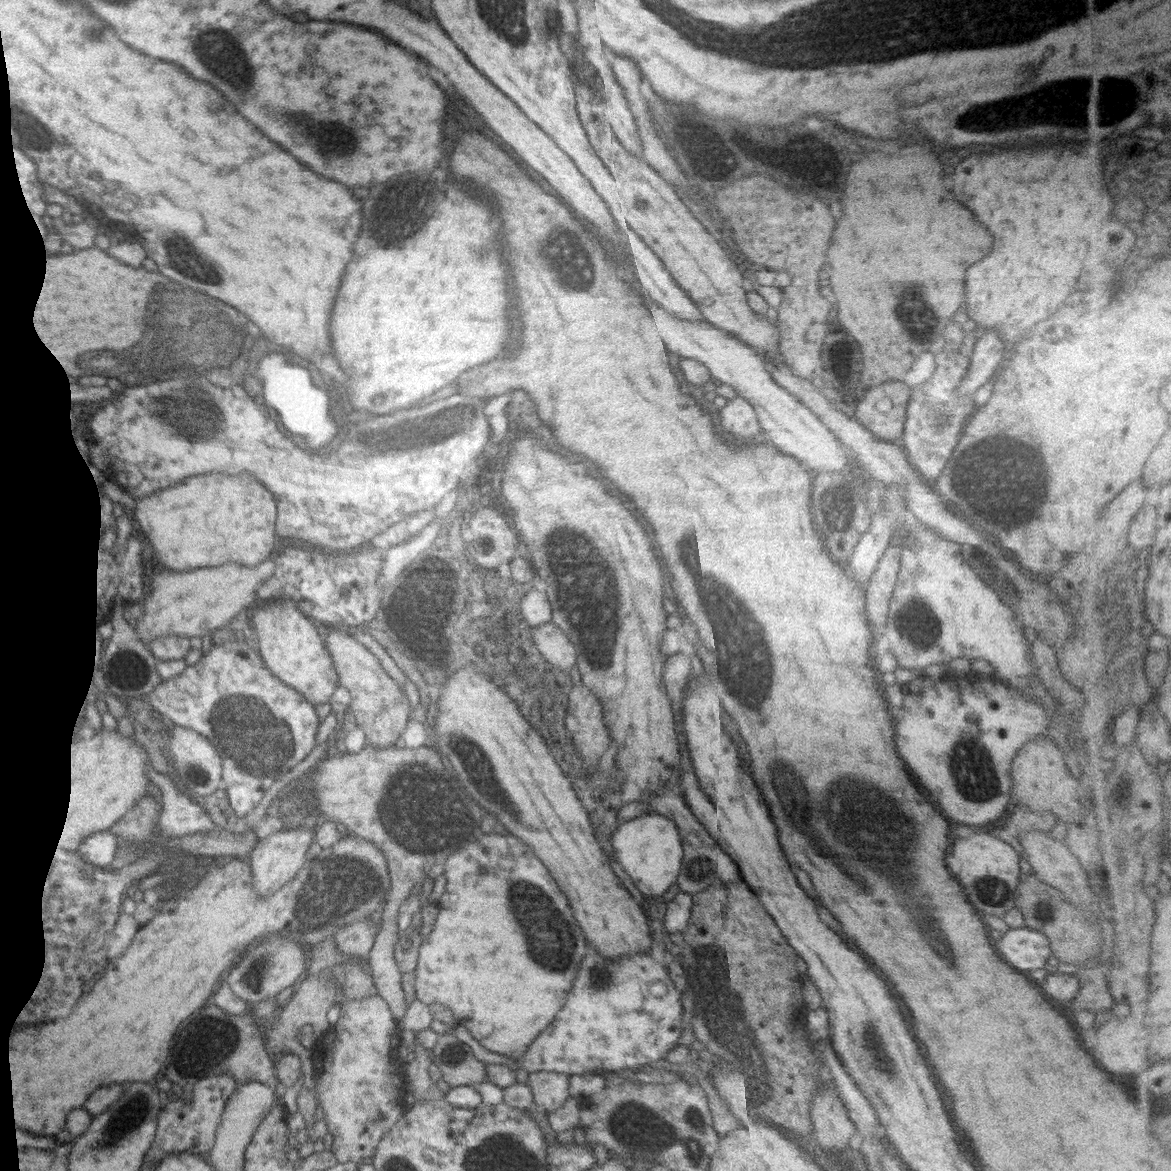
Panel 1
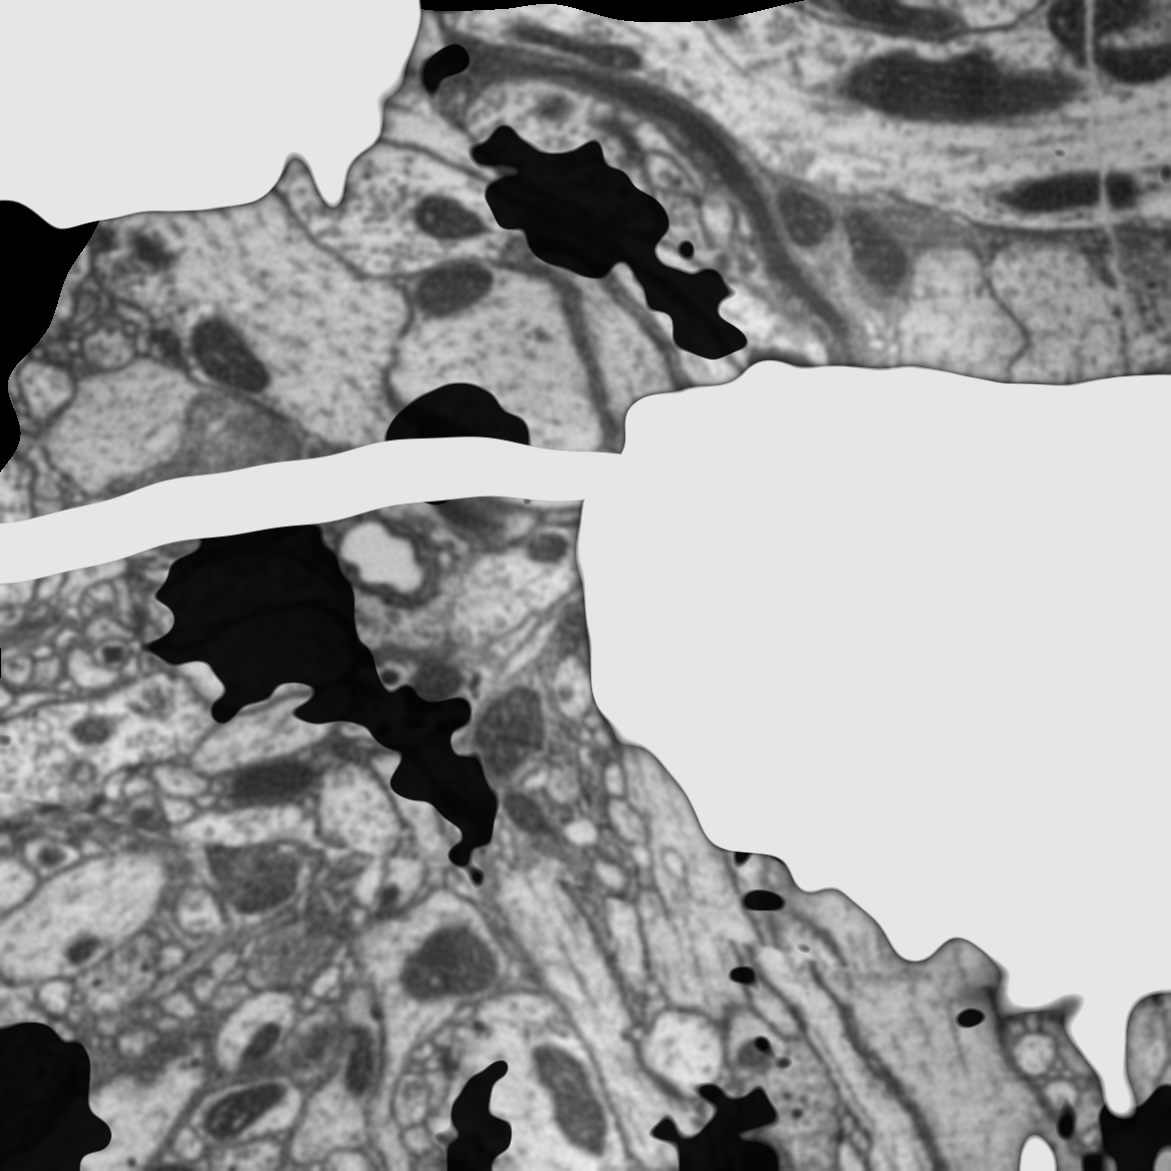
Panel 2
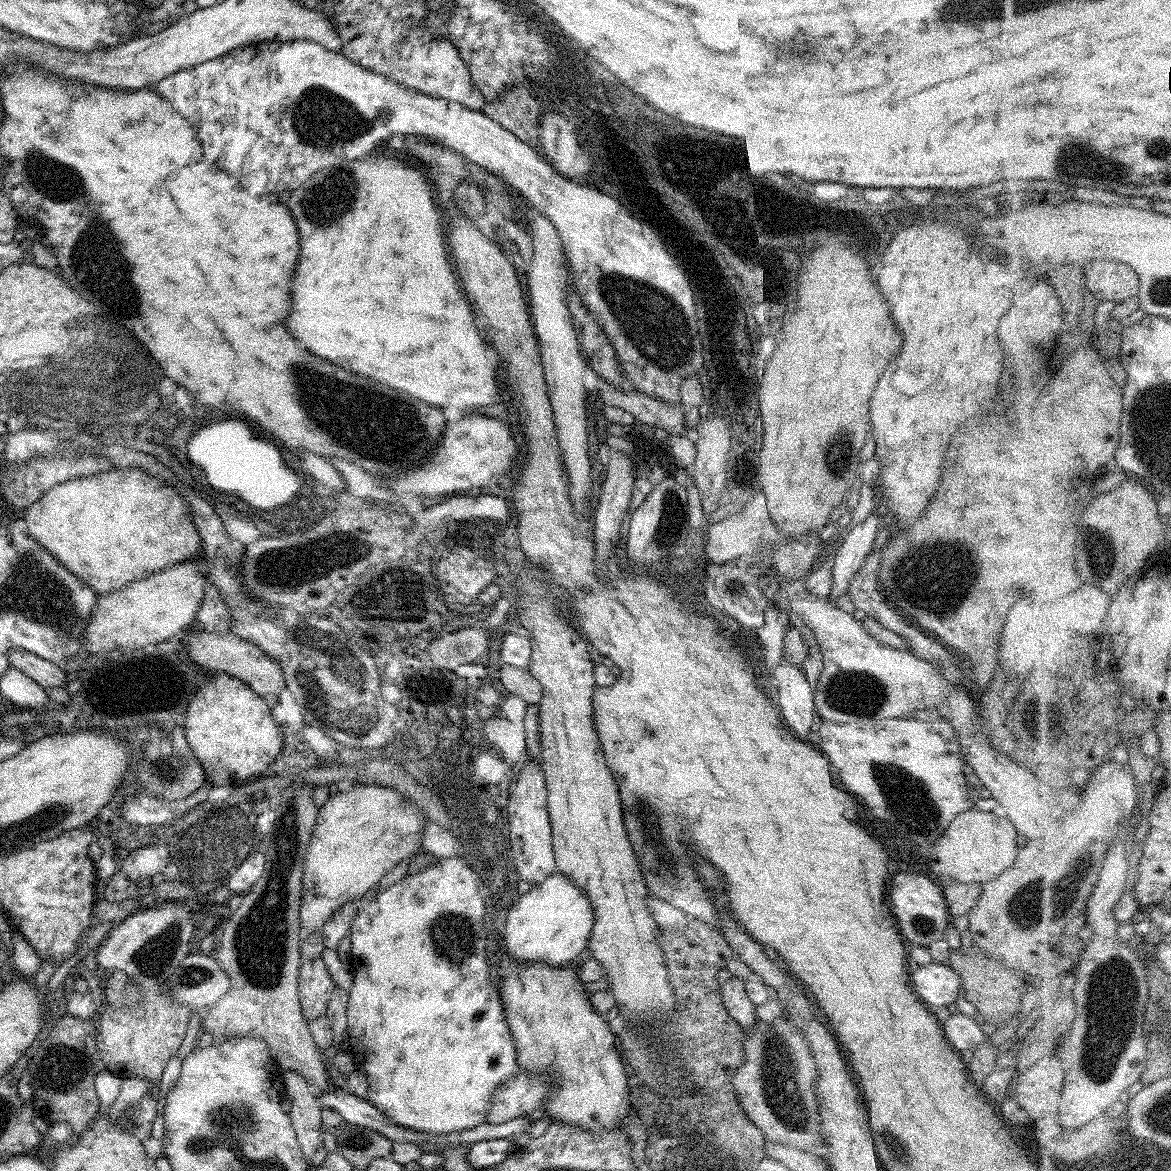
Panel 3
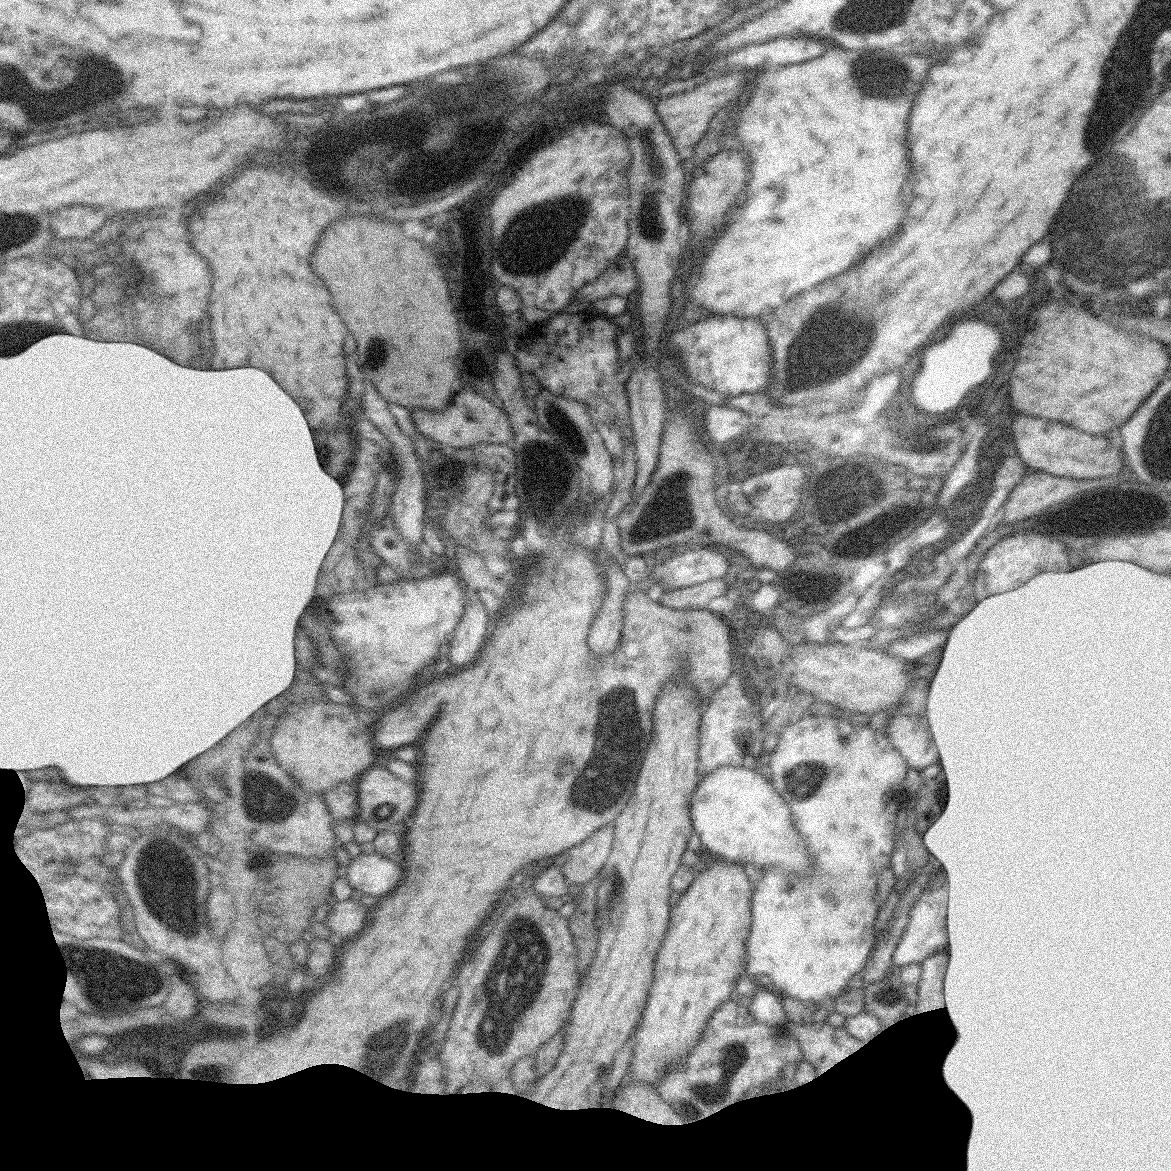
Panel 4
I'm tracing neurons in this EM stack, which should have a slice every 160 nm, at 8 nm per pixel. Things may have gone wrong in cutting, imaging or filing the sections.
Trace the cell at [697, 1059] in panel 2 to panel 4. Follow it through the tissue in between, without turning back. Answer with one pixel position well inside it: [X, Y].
[738, 815]

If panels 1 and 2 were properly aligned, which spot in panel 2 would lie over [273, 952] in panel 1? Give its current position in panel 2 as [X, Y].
[247, 1105]

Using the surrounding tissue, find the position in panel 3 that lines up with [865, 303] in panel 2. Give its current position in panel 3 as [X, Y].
[735, 248]

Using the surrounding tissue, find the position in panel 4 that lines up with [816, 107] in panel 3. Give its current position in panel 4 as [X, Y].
[370, 17]

